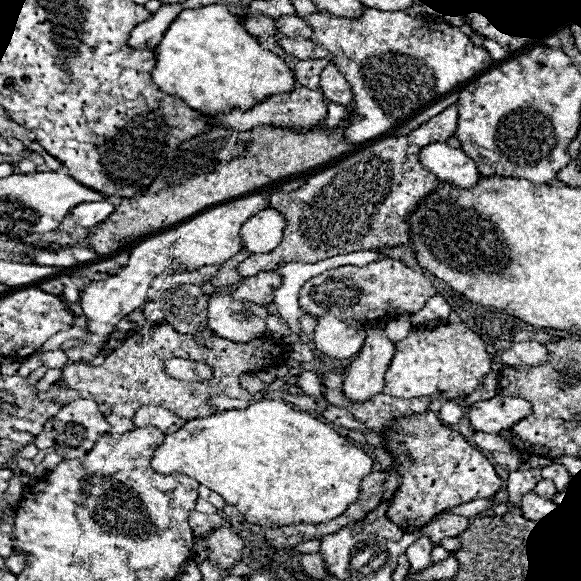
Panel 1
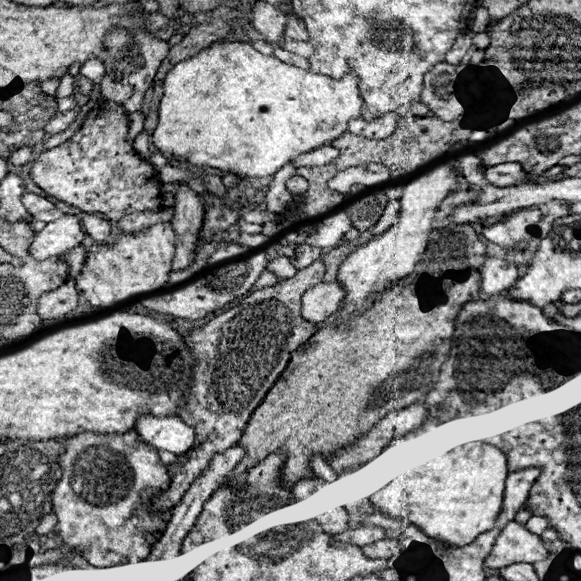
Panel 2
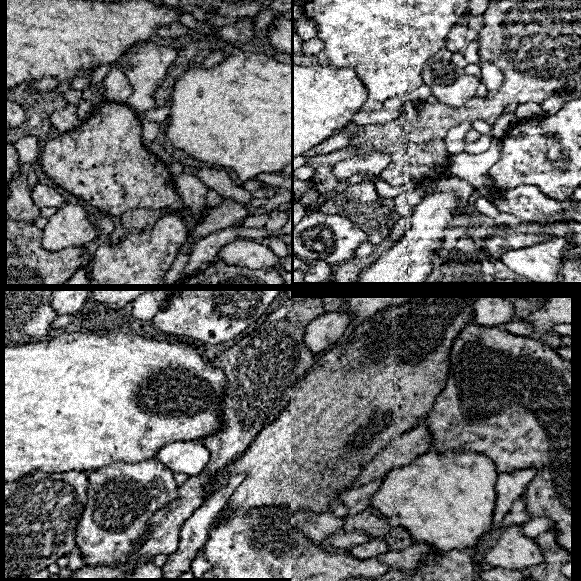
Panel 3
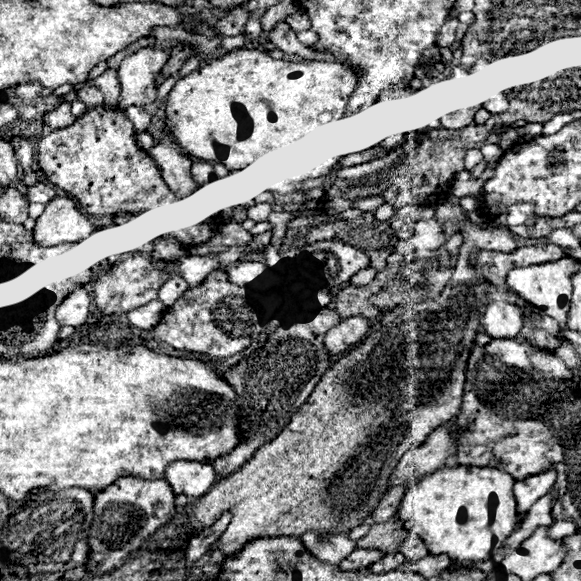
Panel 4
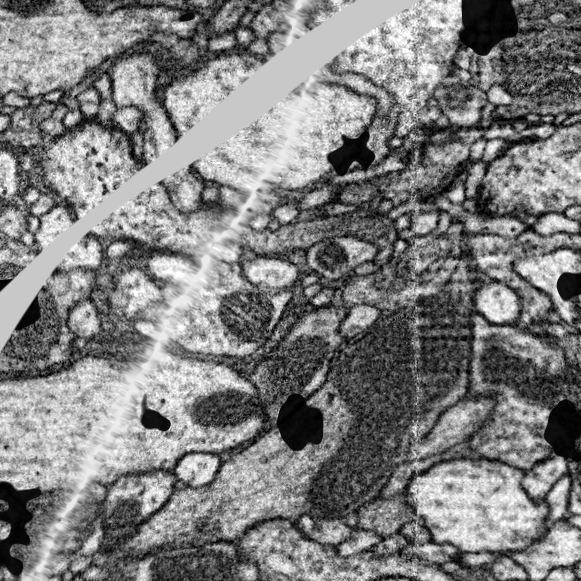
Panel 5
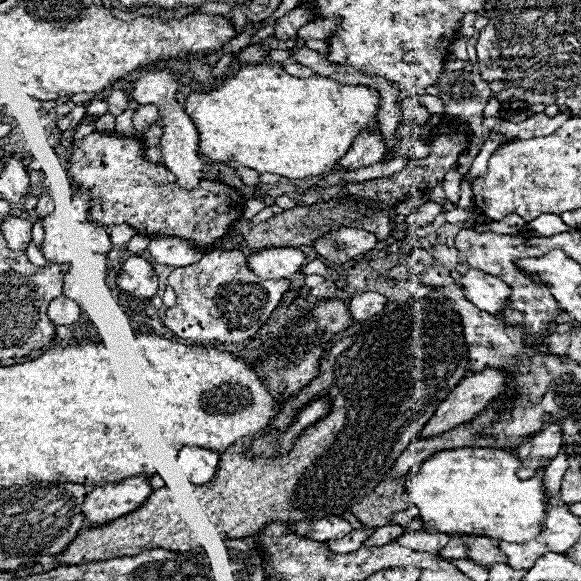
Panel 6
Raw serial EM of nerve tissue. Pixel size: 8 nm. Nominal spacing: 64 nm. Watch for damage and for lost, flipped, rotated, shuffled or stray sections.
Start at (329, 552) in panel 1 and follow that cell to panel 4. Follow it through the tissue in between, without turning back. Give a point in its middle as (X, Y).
(140, 73)

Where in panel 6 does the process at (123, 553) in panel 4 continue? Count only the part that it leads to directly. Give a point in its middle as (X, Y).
(110, 501)

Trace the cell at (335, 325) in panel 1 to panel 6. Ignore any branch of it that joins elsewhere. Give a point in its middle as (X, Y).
(273, 264)

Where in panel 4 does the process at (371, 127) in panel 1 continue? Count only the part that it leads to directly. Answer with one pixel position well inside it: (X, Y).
(277, 580)

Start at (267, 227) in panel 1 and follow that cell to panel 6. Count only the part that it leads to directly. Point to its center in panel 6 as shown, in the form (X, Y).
(363, 306)

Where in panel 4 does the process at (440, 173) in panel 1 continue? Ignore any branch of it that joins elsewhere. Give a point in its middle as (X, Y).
(193, 479)

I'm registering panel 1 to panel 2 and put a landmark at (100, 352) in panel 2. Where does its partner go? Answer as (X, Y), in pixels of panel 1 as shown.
(486, 253)

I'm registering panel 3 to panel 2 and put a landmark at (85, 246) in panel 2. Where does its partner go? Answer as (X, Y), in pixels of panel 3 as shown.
(90, 239)

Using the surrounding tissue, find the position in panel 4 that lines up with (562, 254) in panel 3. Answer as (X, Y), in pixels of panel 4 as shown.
(563, 275)

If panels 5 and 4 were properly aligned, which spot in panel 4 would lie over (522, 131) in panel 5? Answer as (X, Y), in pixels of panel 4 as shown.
(516, 138)

